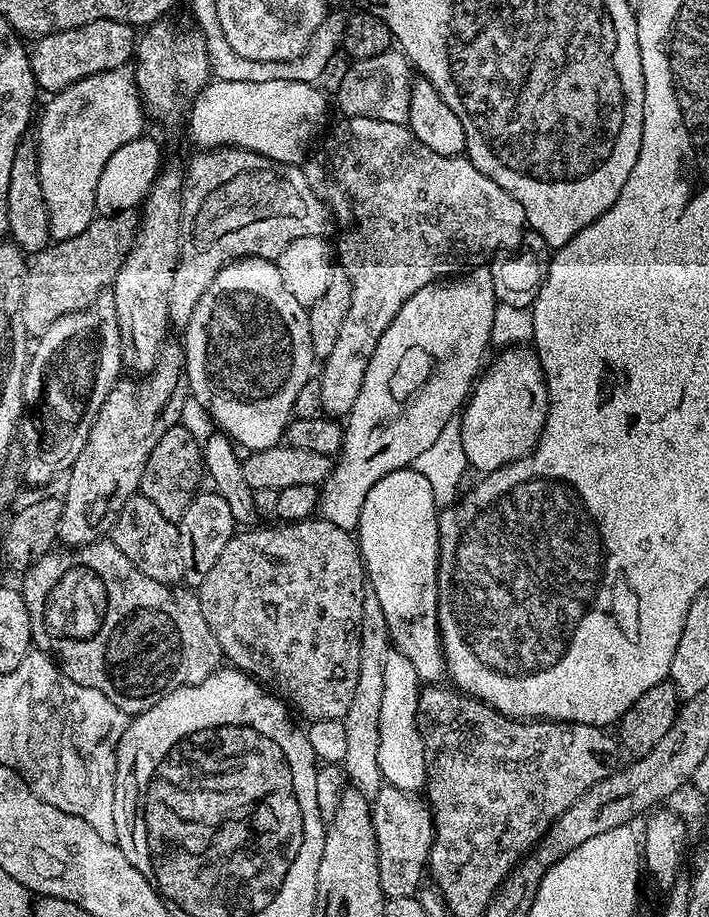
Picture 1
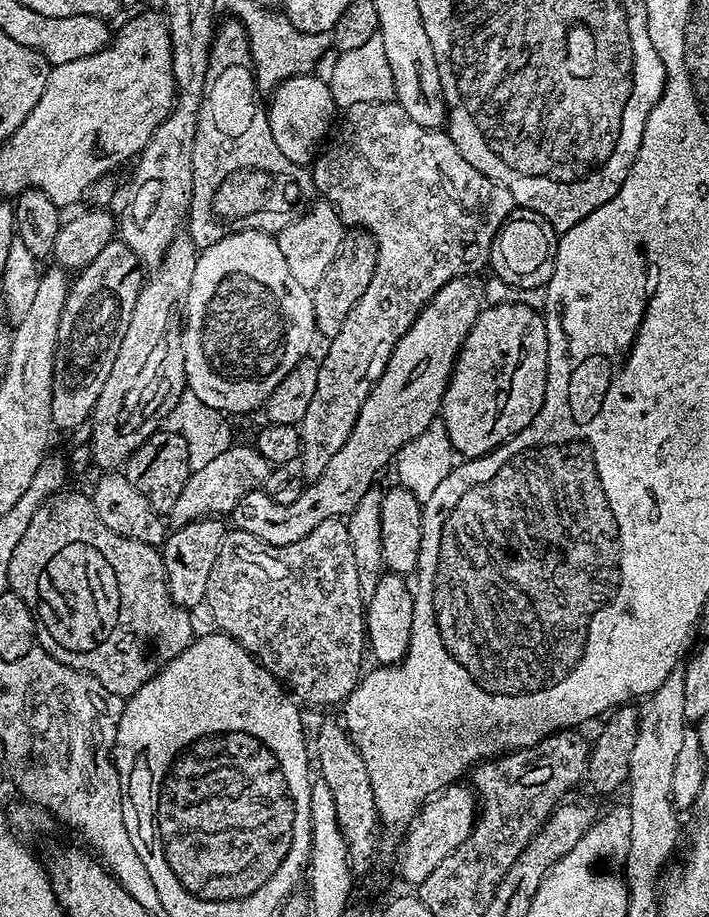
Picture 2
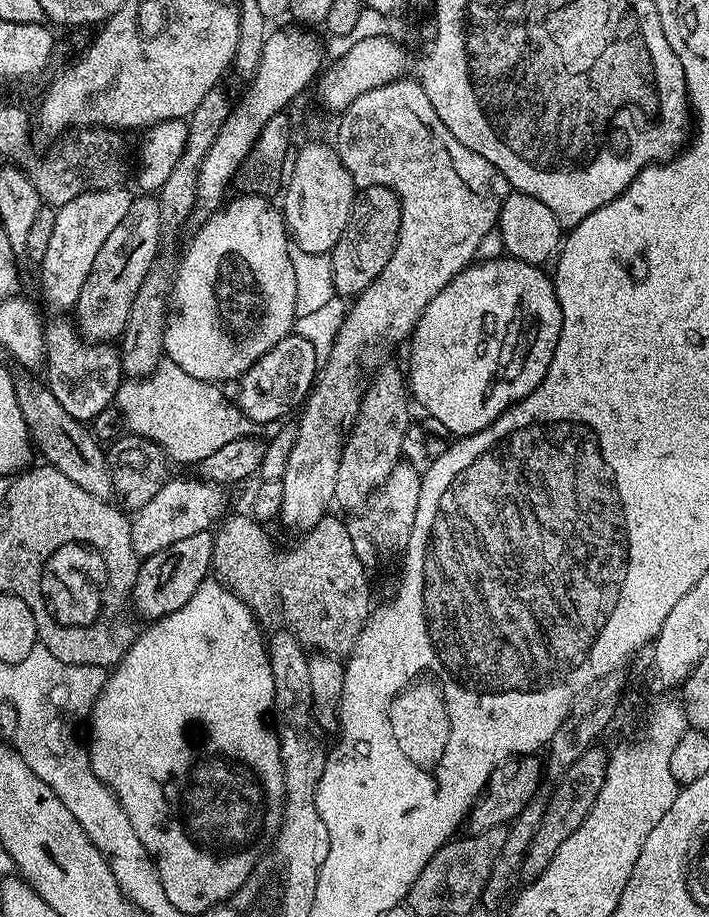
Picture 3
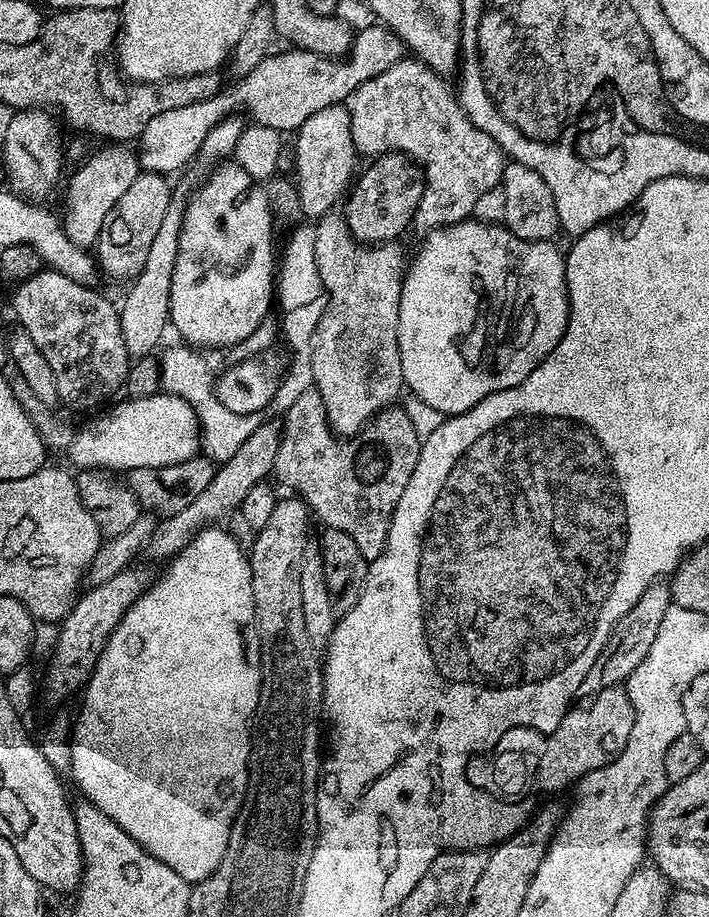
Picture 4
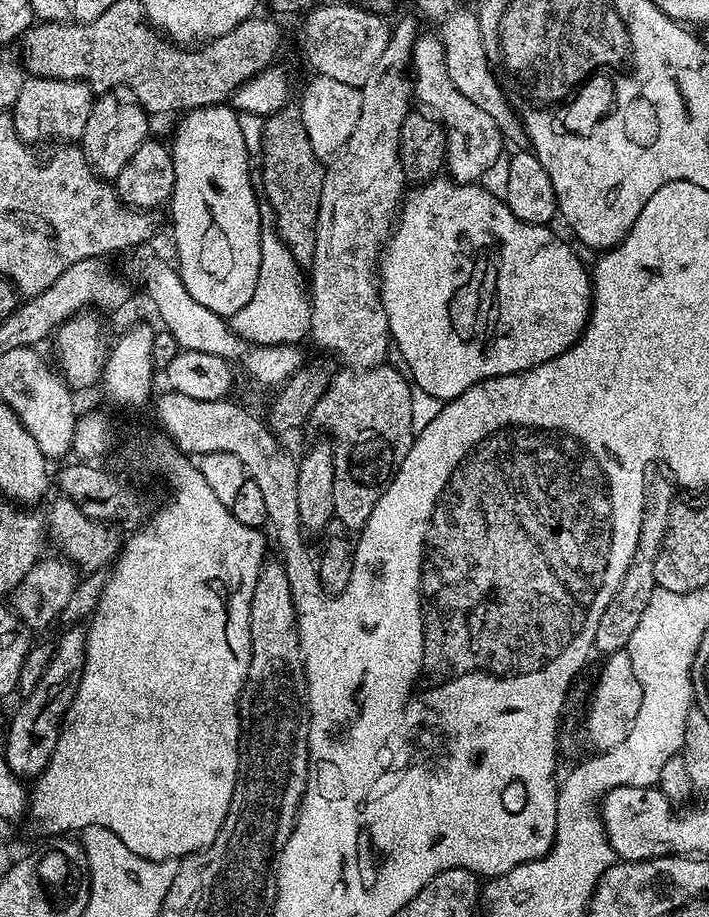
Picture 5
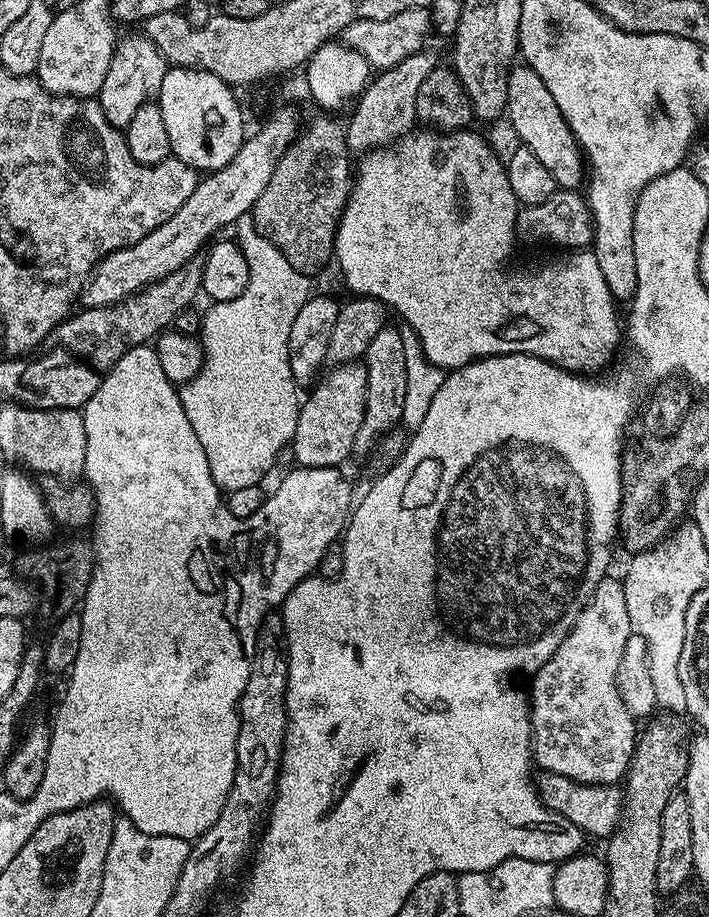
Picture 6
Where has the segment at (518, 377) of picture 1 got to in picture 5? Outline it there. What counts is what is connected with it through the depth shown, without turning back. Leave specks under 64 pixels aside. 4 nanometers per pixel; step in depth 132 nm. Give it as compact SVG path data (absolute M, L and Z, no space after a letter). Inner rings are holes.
M440 174L413 187L416 189L413 192L411 189L405 195L398 209L398 219L378 264L380 297L388 315L388 335L391 343L395 351L396 348L400 351L405 364L403 367L410 373L411 383L443 402L458 398L458 394L470 390L470 386L483 380L525 372L542 362L558 358L567 348L580 341L580 335L588 325L588 316L592 313L592 278L589 269L584 269L579 254L562 237L555 236L551 227L522 222L522 218L515 216L497 193L495 196L494 193L479 188L480 186L476 182L461 184L458 180Z

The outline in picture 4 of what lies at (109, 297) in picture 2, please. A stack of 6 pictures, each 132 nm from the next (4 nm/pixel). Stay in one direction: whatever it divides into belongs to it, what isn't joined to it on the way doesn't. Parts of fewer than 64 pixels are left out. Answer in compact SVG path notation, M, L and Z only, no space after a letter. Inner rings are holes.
M141 171L138 178L134 178L130 190L122 194L108 215L100 237L94 245L94 256L98 261L101 273L113 276L116 280L131 281L144 266L150 255L150 246L160 238L162 232L162 218L166 218L166 210L172 205L174 193L168 185L169 177L154 172Z

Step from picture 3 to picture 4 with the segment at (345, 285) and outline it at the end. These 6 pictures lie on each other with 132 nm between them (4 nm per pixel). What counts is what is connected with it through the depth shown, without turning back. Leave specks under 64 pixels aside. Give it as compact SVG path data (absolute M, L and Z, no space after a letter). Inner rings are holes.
M386 152L382 156L375 157L369 164L372 165L364 173L362 173L363 171L359 173L358 179L351 185L346 196L348 229L361 244L386 244L399 241L401 239L399 236L407 230L408 224L410 228L413 223L416 211L422 200L424 173L420 165L412 157L405 156L403 152Z

